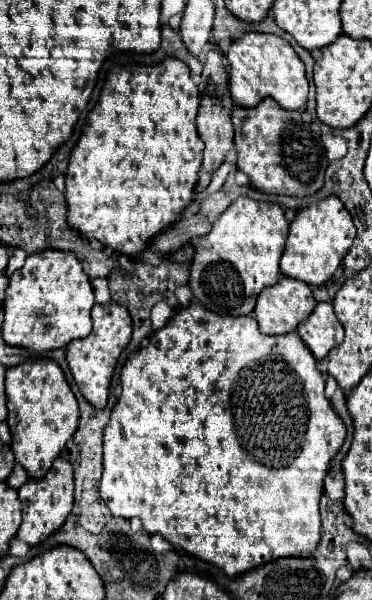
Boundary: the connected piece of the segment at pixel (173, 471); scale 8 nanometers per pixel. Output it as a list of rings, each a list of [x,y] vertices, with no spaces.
[[[191,303],[187,309],[179,309],[163,329],[149,337],[149,345],[131,353],[121,371],[121,395],[111,413],[111,419],[103,433],[103,479],[101,497],[115,517],[133,519],[139,517],[143,529],[149,535],[161,535],[173,547],[181,547],[189,555],[217,565],[227,577],[235,579],[255,567],[271,563],[281,557],[309,557],[321,539],[319,499],[323,495],[323,479],[329,471],[331,459],[339,453],[345,441],[347,429],[341,417],[333,411],[325,397],[325,375],[317,369],[317,361],[303,345],[297,331],[267,337],[259,331],[257,319],[247,317],[223,317],[215,315],[199,303]]]

